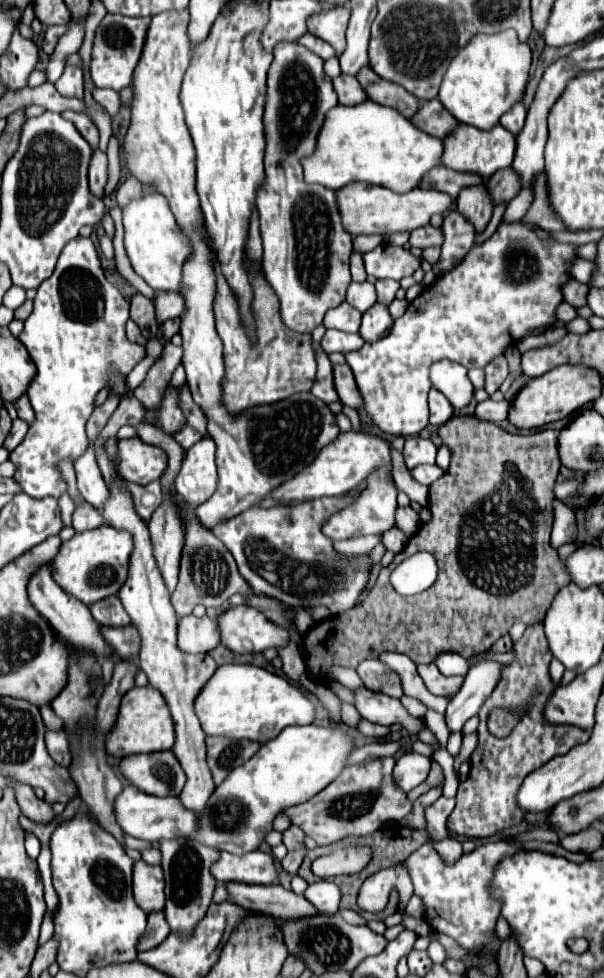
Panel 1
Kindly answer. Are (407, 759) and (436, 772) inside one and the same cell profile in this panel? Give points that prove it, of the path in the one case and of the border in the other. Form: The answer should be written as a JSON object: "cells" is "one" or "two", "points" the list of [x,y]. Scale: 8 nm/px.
{"cells":"two","points":[[407,794],[410,791],[415,790],[415,788],[418,788],[422,783],[424,783],[424,781],[426,781],[431,769],[432,760]]}

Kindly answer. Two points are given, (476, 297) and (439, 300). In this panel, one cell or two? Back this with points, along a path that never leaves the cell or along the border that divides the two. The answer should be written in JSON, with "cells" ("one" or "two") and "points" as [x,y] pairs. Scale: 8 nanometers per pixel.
{"cells":"one","points":[[458,295]]}

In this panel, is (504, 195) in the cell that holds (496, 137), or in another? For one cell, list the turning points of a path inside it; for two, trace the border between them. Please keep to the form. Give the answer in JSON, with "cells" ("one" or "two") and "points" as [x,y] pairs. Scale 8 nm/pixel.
{"cells":"two","points":[[485,180],[488,180],[490,177],[492,177],[494,173],[500,171],[500,169],[511,168]]}

